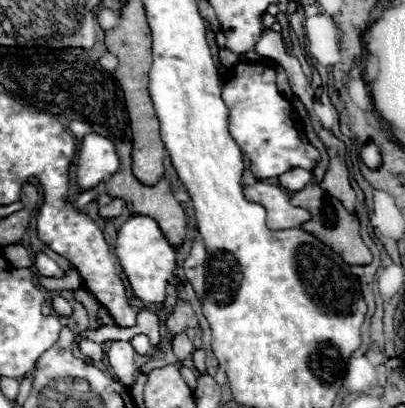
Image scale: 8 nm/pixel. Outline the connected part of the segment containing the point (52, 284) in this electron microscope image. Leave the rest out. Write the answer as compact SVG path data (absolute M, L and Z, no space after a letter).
M67 270L61 278L51 278L47 280L45 276L39 276L39 286L47 288L47 290L57 290L57 292L63 292L63 290L79 290L81 288L81 278L79 278L79 272L77 270Z

